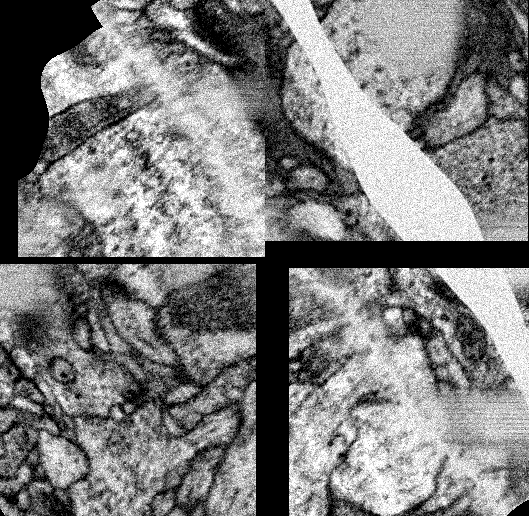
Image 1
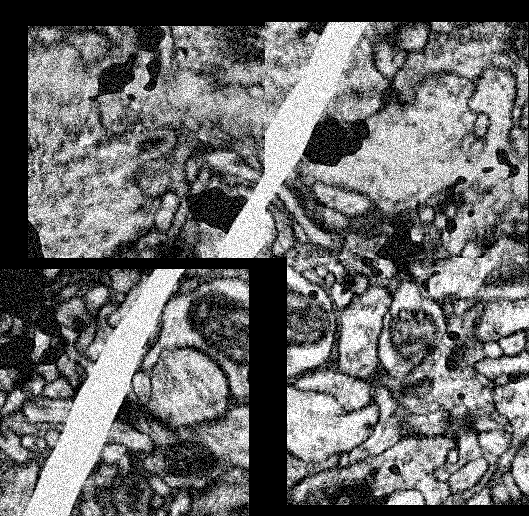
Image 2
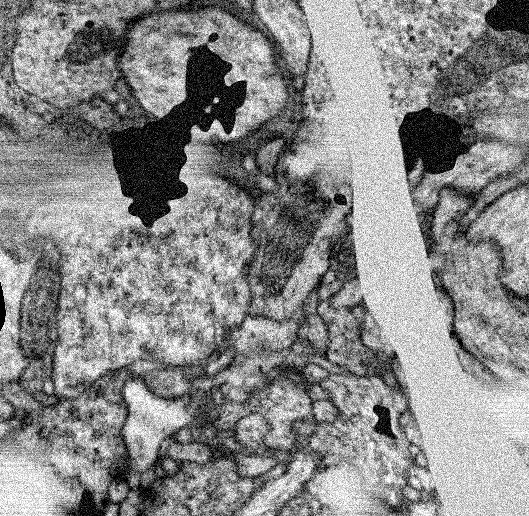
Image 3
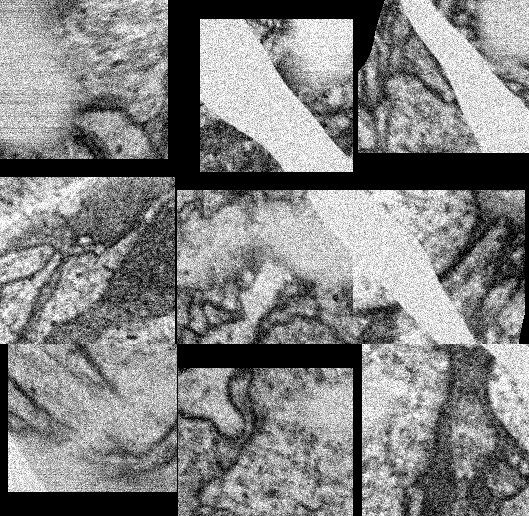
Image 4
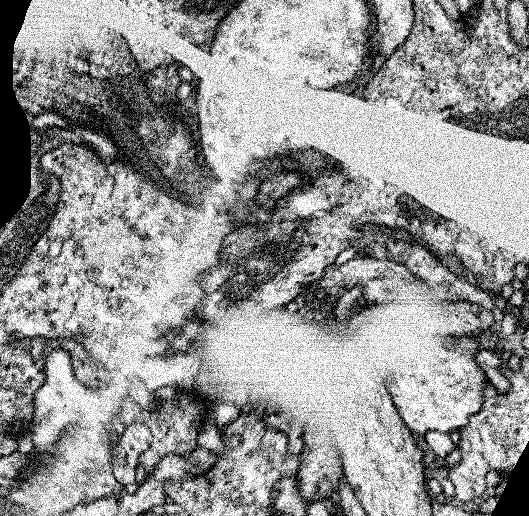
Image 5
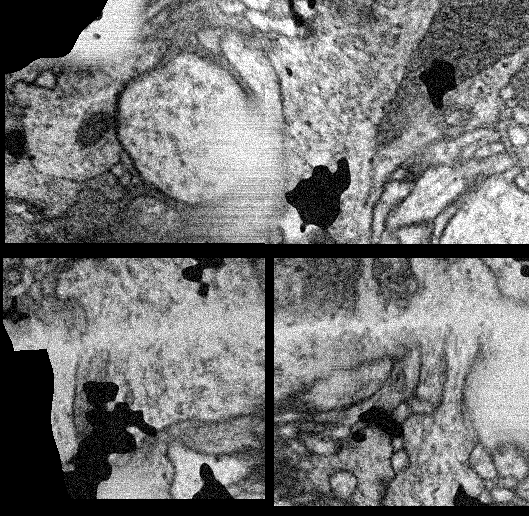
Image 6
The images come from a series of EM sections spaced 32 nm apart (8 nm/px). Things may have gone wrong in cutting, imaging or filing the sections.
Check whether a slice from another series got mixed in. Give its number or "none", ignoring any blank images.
2

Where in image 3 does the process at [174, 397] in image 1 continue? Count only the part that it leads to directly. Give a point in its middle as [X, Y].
[316, 327]

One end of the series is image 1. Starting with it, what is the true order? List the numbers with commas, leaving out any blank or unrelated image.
1, 6, 3, 5, 4

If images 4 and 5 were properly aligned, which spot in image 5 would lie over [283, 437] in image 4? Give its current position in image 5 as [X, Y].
[88, 313]

